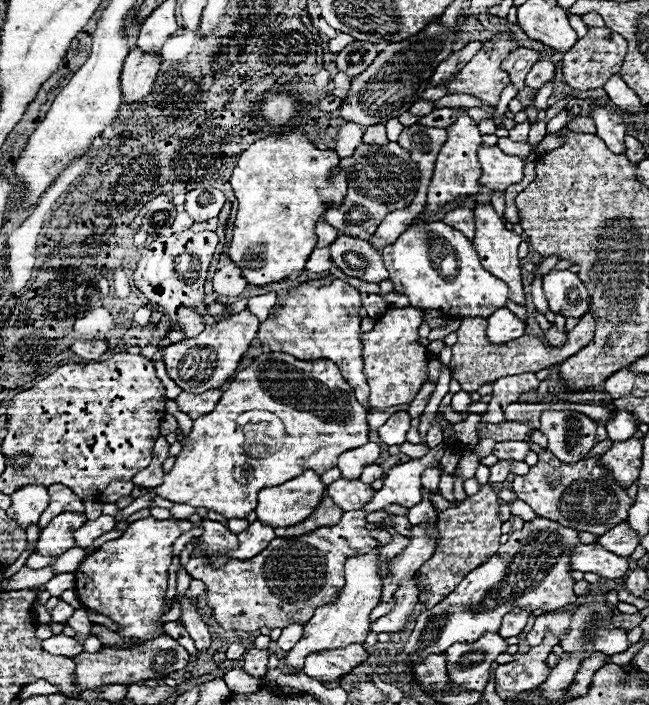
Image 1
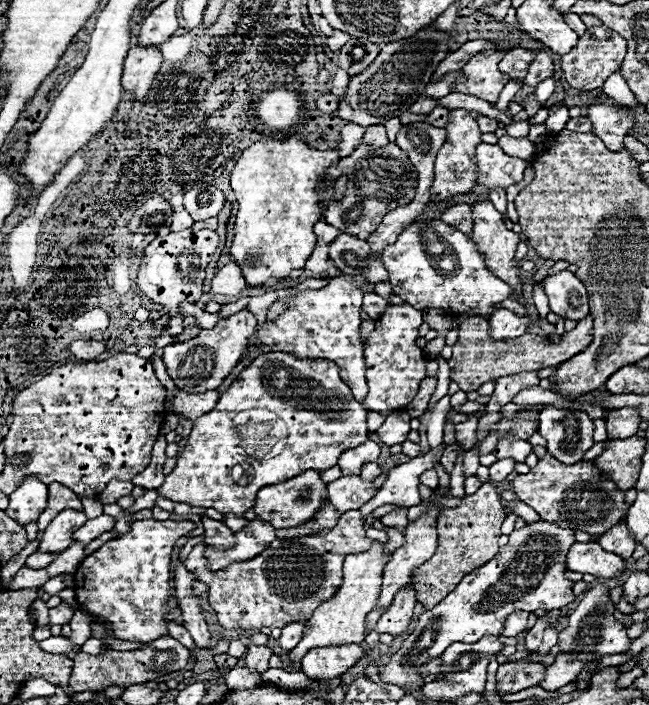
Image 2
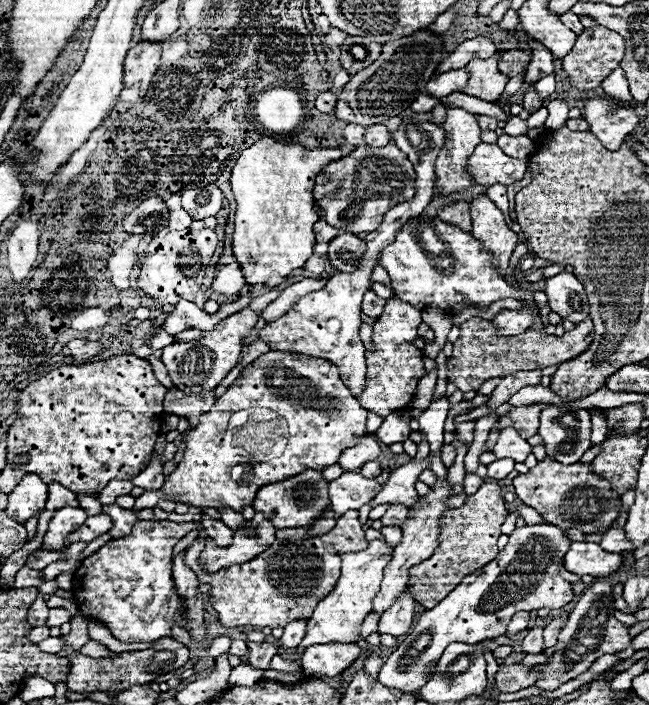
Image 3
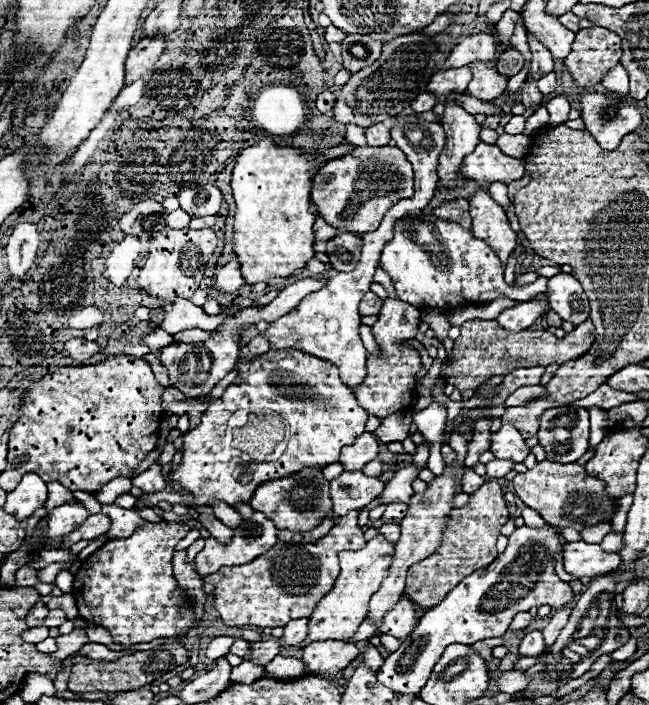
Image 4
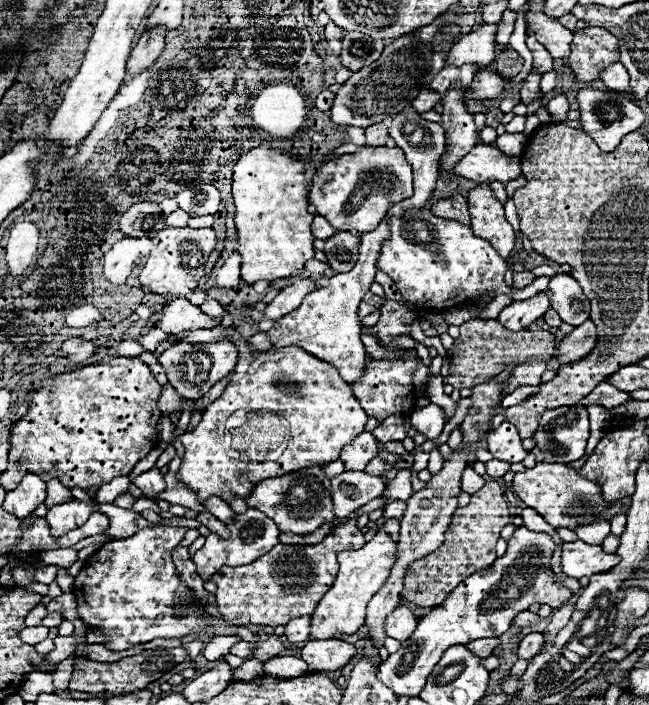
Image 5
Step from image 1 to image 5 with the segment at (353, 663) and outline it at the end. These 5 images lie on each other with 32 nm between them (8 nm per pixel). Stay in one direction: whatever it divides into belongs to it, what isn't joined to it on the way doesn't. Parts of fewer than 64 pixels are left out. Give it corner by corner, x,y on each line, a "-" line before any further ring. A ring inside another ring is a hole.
326,638
326,640
308,640
302,648
300,658
310,666
310,672
334,672
348,664
356,654
356,648
348,642

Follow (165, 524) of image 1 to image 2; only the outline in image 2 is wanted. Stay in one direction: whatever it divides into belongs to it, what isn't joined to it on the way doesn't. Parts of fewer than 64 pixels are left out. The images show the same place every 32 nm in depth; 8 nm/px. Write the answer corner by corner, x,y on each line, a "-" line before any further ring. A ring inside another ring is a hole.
136,520
132,528
114,540
108,540
102,548
82,560
74,572
74,592
82,612
92,616
104,616
112,624
112,634
128,642
152,642
168,636
168,620
164,620
174,608
178,608
176,594
170,594
170,556
178,538
186,536
196,528
194,522
174,520

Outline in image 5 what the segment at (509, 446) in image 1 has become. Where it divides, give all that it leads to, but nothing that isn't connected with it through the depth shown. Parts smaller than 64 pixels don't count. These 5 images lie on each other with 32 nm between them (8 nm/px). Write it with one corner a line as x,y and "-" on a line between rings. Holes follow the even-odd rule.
502,422
498,428
488,432
488,450
494,454
494,458
506,462
522,462
528,454
522,448
522,440
510,422

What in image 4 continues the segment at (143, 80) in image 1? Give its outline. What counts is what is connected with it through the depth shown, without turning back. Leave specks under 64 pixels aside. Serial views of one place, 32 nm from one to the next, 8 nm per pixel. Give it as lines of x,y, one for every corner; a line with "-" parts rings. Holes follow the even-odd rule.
152,36
152,38
142,38
128,54
126,58
126,84
152,74
154,64
158,62
160,54
164,50
164,36

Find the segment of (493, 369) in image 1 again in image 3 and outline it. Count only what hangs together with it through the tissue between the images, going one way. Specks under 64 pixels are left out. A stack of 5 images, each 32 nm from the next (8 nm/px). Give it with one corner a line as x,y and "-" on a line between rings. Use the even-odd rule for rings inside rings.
472,318
464,324
460,324
460,338
454,342
454,352
446,362
448,382
454,382
458,390
478,390
482,382
496,378
496,376
508,376
516,370
532,370
532,368
546,368
552,364
562,364
566,360
572,360
588,350
592,344
592,320
586,318
582,324
576,324
572,332
566,332
564,336
552,336
544,332
524,332
518,336
498,336
496,326
492,320

